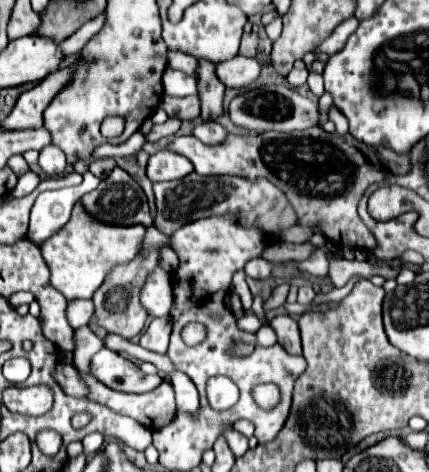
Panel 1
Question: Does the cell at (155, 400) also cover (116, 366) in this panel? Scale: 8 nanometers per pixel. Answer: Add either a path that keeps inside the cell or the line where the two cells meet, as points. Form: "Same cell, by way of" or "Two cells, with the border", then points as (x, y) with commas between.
Two cells, with the border (111, 386), (115, 392), (145, 394), (145, 392), (151, 392), (151, 390), (158, 388), (163, 381)

